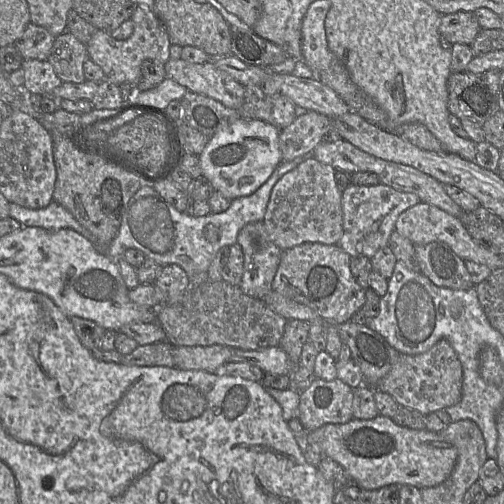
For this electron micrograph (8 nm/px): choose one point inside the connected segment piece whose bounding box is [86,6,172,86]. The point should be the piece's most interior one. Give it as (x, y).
(121, 60)

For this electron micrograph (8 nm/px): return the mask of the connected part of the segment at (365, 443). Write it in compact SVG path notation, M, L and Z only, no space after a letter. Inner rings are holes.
M380 414L372 419L353 418L344 424L325 424L308 432L307 438L324 457L340 464L348 475L365 489L378 489L388 485L412 485L419 489L434 487L451 475L458 458L457 449L445 441L439 432L399 426L391 418Z

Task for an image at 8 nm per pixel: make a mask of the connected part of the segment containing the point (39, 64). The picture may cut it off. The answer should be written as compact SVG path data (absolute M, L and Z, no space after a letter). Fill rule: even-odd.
M24 60L22 69L24 72L22 90L26 93L52 96L53 91L63 83L48 60Z

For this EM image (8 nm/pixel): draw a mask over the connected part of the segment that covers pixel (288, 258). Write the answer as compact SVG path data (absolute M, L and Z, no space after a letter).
M303 243L282 251L272 290L314 310L329 325L350 321L366 299L366 290L353 278L351 257L338 245Z

